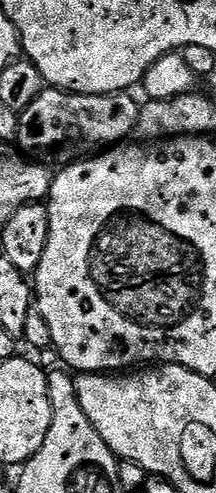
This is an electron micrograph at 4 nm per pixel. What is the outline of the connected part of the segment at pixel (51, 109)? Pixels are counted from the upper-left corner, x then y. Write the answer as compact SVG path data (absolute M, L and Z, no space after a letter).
M44 88L43 92L37 95L37 99L33 99L33 103L29 103L29 107L25 107L19 113L17 145L20 147L18 148L28 149L28 151L23 151L31 155L39 155L35 153L47 153L50 149L67 149L70 145L114 146L130 134L135 121L139 118L140 106L135 105L131 95L127 91L122 93L68 93L66 89Z

